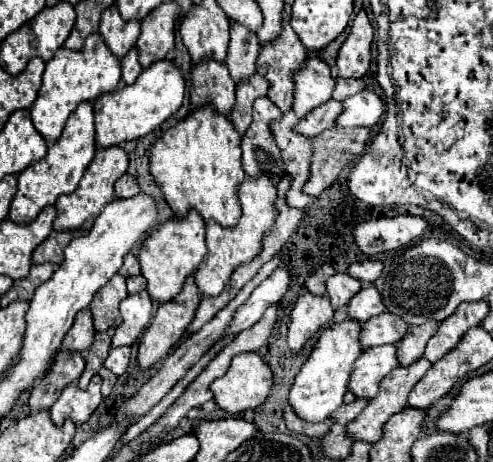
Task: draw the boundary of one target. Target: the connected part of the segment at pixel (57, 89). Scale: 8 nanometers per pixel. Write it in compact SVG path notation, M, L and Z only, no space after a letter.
M92 32L84 40L82 50L68 50L62 46L54 54L54 58L46 62L42 88L38 92L36 102L30 108L30 116L36 130L46 138L48 144L56 142L62 136L66 120L76 110L76 106L84 100L94 100L106 92L116 90L120 84L120 76L122 76L120 60L112 56L112 52L106 48L98 32Z

